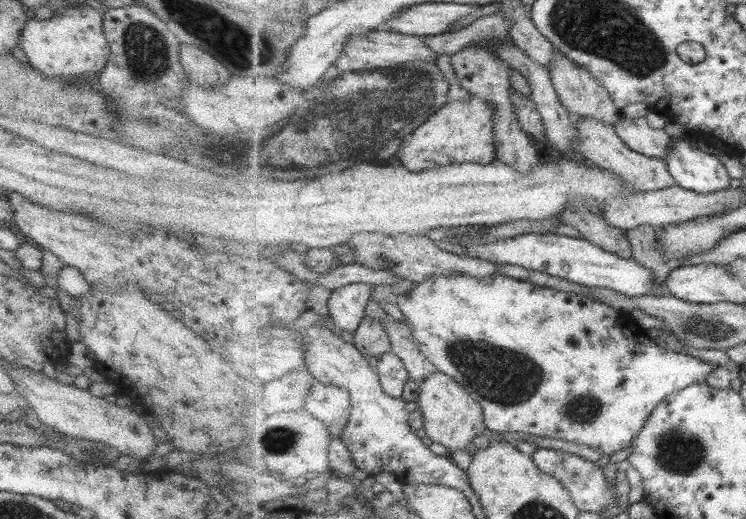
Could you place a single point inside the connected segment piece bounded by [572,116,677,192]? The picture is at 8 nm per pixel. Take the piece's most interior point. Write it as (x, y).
(599, 142)

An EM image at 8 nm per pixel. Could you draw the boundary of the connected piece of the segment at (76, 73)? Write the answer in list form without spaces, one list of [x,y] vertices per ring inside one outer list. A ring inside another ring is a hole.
[[[85,4],[65,8],[44,20],[30,18],[20,30],[17,47],[24,52],[28,63],[45,76],[70,81],[92,78],[105,66],[110,55],[102,29],[104,16]]]

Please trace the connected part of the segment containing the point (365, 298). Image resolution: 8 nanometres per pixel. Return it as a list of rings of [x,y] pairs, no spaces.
[[[358,283],[332,290],[327,302],[334,325],[355,335],[359,325],[367,317],[367,306],[372,300],[373,289],[373,285]]]

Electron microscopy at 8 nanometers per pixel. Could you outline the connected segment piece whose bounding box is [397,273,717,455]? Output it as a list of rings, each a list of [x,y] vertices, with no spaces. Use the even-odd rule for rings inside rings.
[[[498,273],[495,276],[489,276],[489,278],[471,278],[471,276],[463,276],[463,274],[433,276],[425,282],[417,284],[416,288],[413,288],[405,296],[401,296],[397,300],[397,304],[401,308],[402,314],[407,316],[407,324],[411,325],[413,336],[421,354],[431,360],[438,372],[455,379],[475,399],[475,402],[482,406],[484,423],[493,434],[521,432],[547,438],[559,438],[589,446],[602,455],[612,455],[632,445],[660,402],[695,384],[706,384],[707,378],[717,367],[711,362],[703,361],[689,354],[679,353],[679,351],[674,351],[669,347],[666,350],[661,348],[657,344],[657,340],[655,342],[655,339],[649,338],[645,330],[641,329],[641,326],[631,318],[629,313],[618,311],[607,306],[607,304],[597,302],[589,295],[546,288]]]

